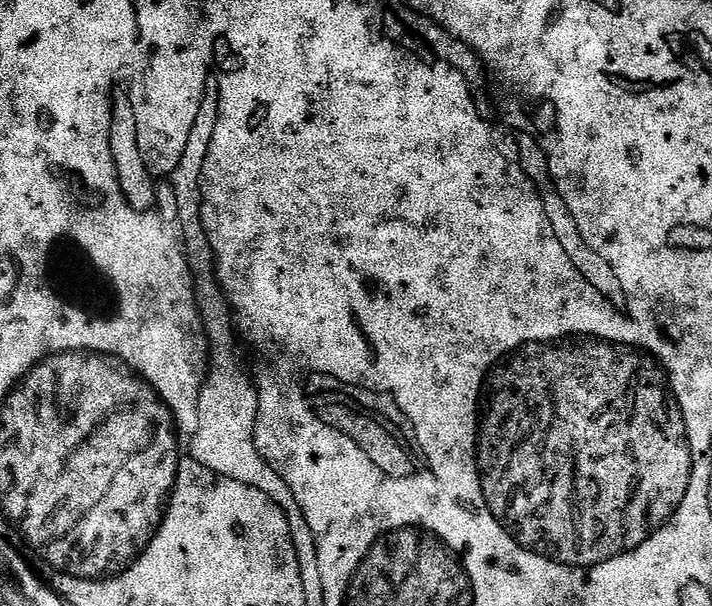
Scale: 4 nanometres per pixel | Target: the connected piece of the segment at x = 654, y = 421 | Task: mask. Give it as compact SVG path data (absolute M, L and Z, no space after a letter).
M576 342L573 344L576 344L573 348L564 348L568 346L540 346L535 350L524 350L511 358L505 359L491 373L490 392L492 388L492 397L489 400L487 397L486 411L483 413L480 425L478 463L480 466L482 490L488 503L488 516L492 516L492 520L496 520L496 528L500 528L500 532L504 532L504 536L508 536L508 540L512 540L512 544L516 544L516 548L520 548L520 552L528 552L528 556L536 556L536 560L544 560L544 564L552 564L552 556L560 556L560 548L564 548L564 544L556 544L556 540L564 540L564 528L568 528L568 524L564 524L564 516L568 516L568 512L564 512L564 508L604 508L604 512L612 512L612 516L616 516L616 512L620 512L620 516L632 516L632 508L676 508L682 506L682 498L686 498L686 490L690 486L690 478L692 477L692 451L690 450L684 415L680 409L680 403L677 402L672 394L671 387L666 379L666 373L659 363L653 357L639 350L607 342Z

